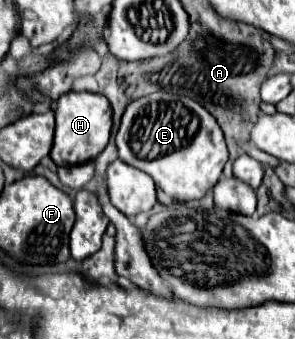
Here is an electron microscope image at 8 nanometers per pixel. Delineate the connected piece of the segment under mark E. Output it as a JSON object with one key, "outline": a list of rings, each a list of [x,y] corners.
{"outline":[[[157,91],[133,101],[123,113],[121,127],[115,141],[117,141],[121,161],[153,177],[157,187],[157,199],[163,205],[171,205],[173,201],[193,201],[205,197],[205,193],[213,189],[221,179],[223,165],[229,159],[225,137],[217,119],[213,119],[213,115],[205,111],[205,107],[201,107],[197,101],[167,91]]]}

